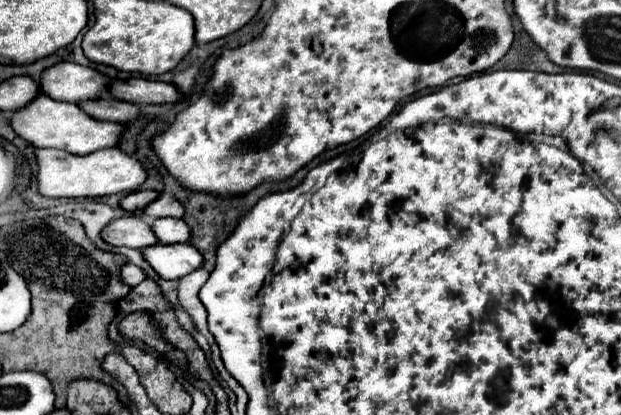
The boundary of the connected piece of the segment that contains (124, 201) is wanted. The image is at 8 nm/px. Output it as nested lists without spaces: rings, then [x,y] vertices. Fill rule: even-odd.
[[[151,190],[131,192],[131,194],[127,194],[125,198],[121,198],[119,206],[121,206],[125,212],[135,212],[135,210],[145,208],[153,198],[157,198],[157,192],[151,192]]]

